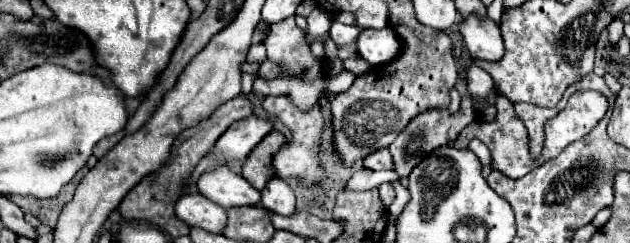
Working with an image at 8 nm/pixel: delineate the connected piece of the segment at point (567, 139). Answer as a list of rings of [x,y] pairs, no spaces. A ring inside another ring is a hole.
[[[577,91],[571,95],[567,109],[545,125],[545,147],[541,163],[559,155],[569,143],[585,137],[605,115],[607,99],[597,91]]]

